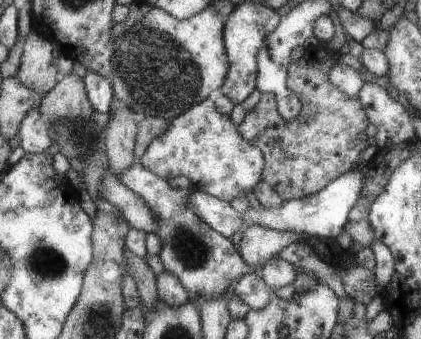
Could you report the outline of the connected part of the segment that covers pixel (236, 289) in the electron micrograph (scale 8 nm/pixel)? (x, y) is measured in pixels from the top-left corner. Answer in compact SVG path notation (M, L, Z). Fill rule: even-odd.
M247 274L240 276L233 282L229 293L236 293L243 303L246 303L252 310L260 310L272 298L273 294L264 284L259 274Z

